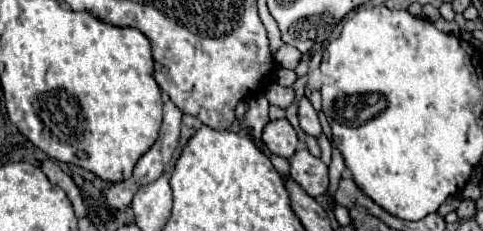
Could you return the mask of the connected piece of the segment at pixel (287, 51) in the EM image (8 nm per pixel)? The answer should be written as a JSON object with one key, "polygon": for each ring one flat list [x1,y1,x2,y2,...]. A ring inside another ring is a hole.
{"polygon":[[284,44,284,46,276,52,276,64,282,66,282,68,292,68,292,70,294,70,294,68,298,66,300,58,302,58,300,50,294,48,294,46,288,46,288,44]]}

